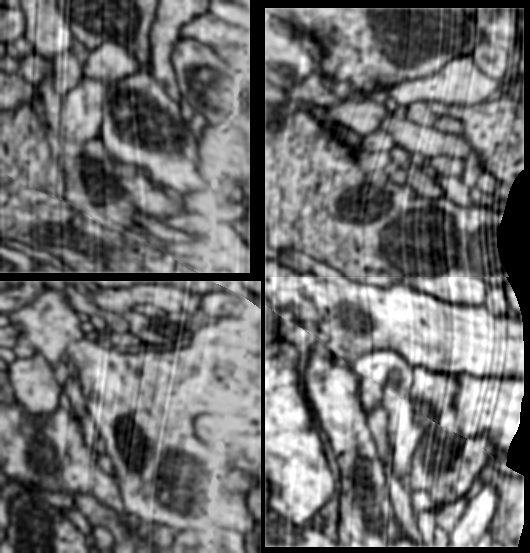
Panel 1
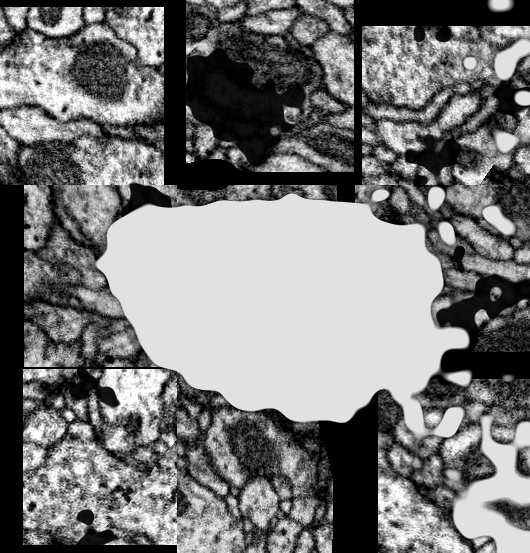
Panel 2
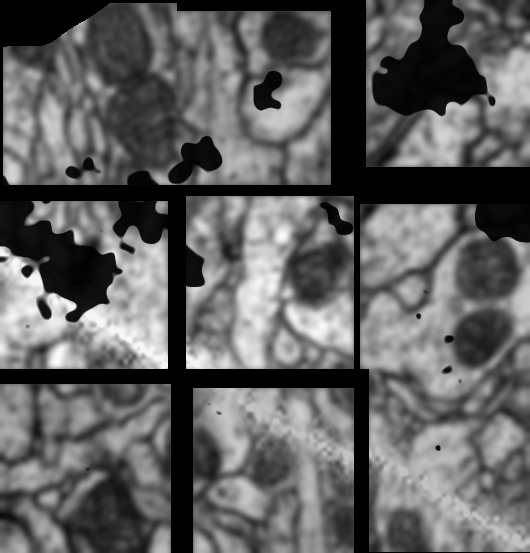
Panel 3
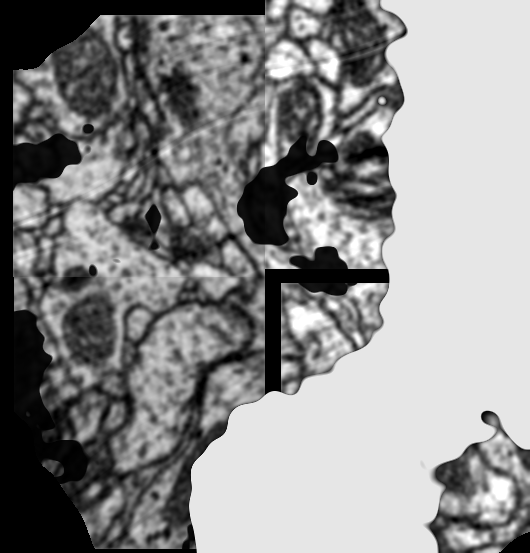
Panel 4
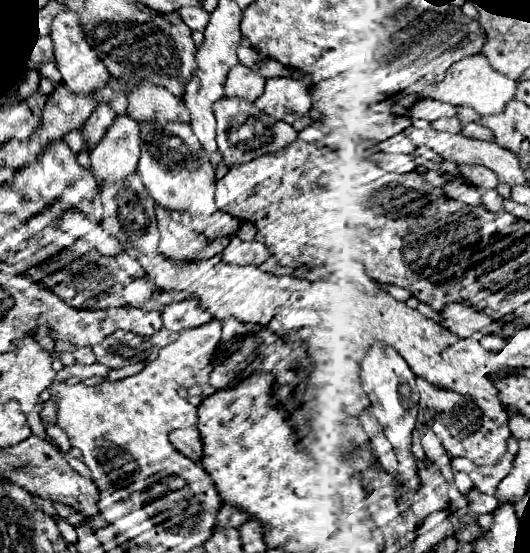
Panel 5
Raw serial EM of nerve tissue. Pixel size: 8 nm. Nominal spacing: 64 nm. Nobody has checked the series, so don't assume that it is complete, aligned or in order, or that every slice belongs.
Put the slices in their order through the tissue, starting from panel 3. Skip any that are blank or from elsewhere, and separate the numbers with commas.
3, 5, 1, 4, 2

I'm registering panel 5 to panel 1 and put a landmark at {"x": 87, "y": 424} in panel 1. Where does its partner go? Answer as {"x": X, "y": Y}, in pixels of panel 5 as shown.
{"x": 63, "y": 444}

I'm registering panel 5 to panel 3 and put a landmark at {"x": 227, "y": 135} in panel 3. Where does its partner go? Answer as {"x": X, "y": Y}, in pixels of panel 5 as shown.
{"x": 381, "y": 320}

